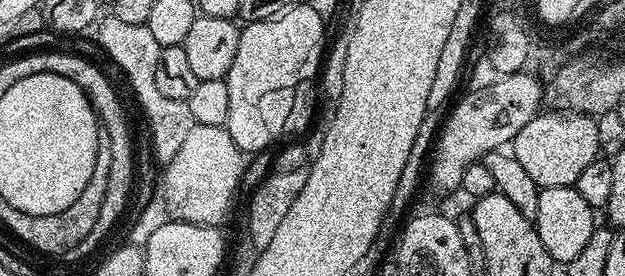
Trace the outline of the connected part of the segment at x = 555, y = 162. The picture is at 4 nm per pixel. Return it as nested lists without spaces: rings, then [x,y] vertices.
[[[539,112],[513,137],[511,152],[542,188],[576,186],[580,174],[601,154],[597,118],[588,114]]]

